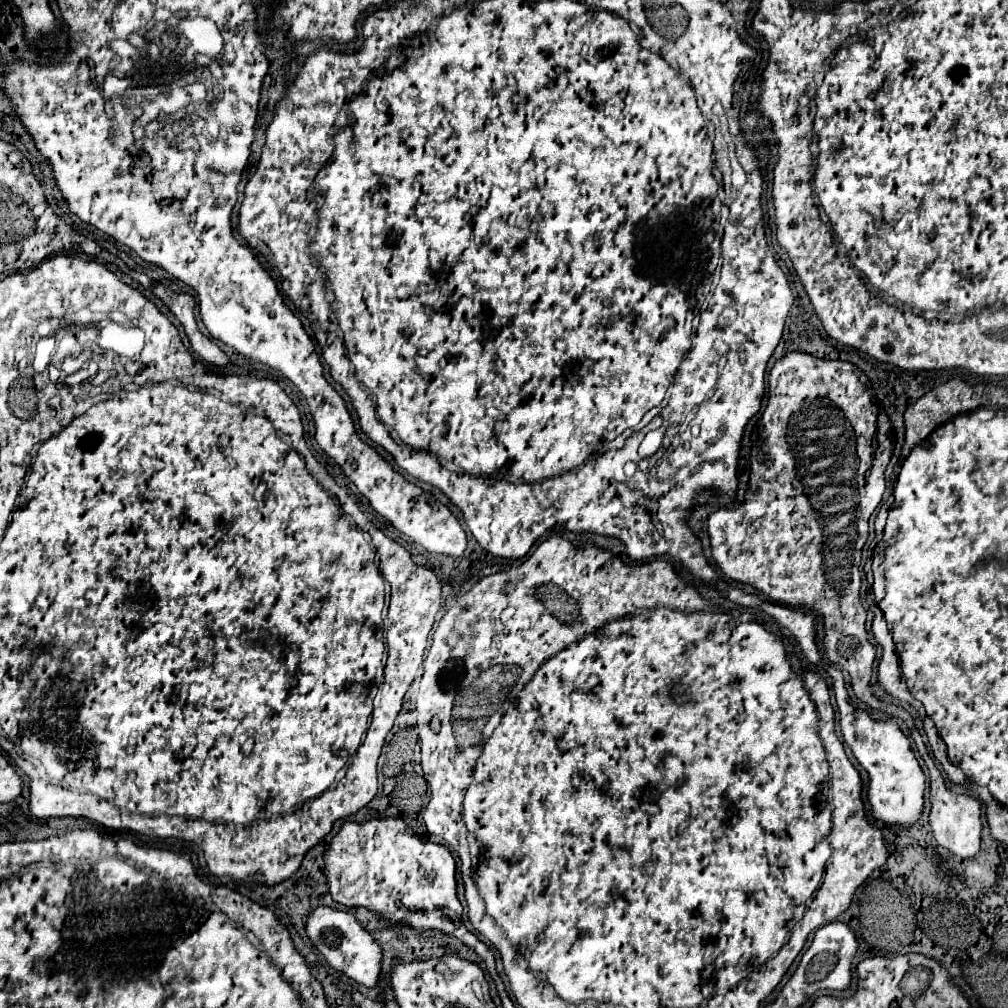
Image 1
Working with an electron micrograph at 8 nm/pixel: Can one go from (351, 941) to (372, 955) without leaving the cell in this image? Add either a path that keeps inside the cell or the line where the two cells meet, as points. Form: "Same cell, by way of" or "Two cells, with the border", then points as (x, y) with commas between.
Same cell, by way of (362, 945)

